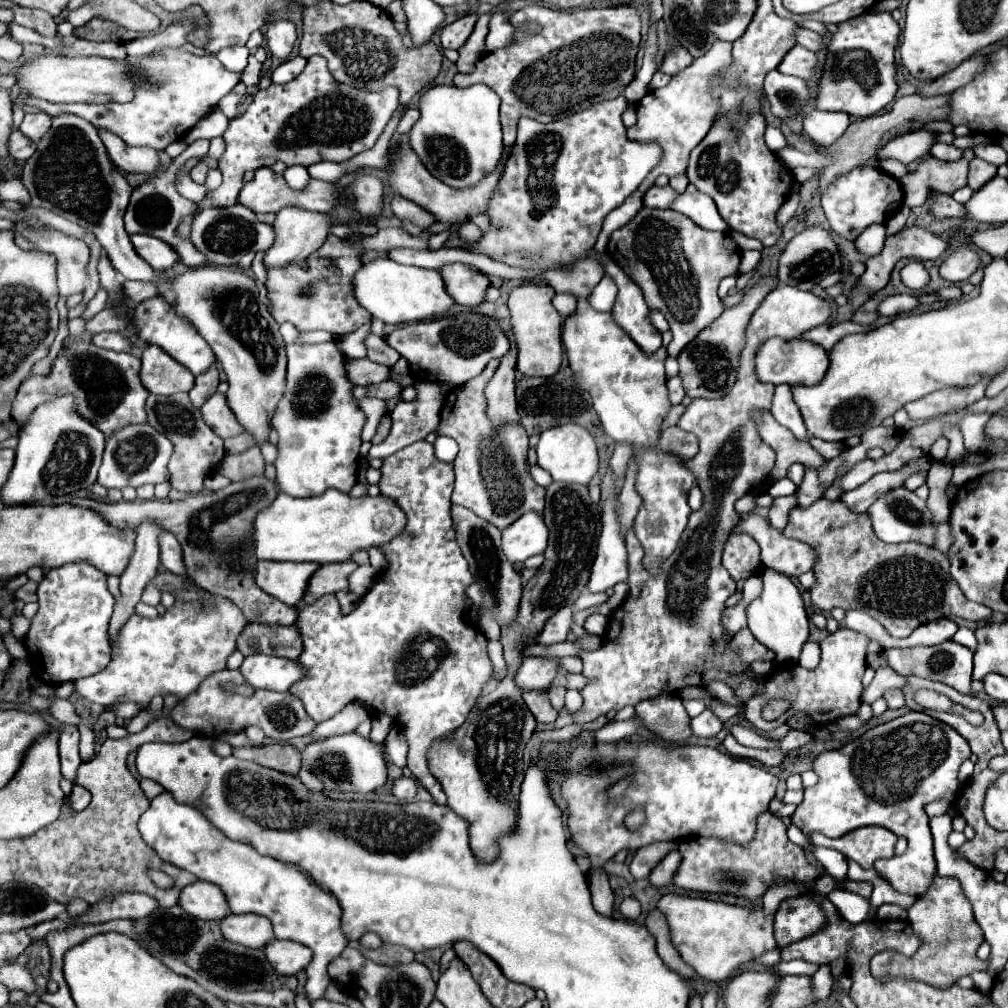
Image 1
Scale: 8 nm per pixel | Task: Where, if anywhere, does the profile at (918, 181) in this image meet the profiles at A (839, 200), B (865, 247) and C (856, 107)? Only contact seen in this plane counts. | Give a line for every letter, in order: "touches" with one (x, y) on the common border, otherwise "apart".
A: touches (902, 191)
B: apart
C: apart

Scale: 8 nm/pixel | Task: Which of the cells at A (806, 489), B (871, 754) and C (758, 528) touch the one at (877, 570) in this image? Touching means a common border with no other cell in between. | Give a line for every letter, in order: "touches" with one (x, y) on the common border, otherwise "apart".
A: touches (809, 505)
B: apart
C: touches (804, 543)

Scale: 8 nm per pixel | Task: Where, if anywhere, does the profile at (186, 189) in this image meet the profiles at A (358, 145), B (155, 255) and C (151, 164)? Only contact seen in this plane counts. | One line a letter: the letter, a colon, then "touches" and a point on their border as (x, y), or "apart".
A: touches (203, 198)
B: apart
C: apart

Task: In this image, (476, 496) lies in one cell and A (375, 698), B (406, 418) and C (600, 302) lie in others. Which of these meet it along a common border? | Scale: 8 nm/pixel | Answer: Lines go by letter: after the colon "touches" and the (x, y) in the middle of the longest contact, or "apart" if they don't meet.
A: touches (453, 483)
B: touches (439, 414)
C: apart

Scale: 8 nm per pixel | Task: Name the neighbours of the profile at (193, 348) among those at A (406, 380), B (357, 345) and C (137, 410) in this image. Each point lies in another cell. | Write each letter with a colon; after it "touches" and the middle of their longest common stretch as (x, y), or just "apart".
A: apart
B: apart
C: apart

